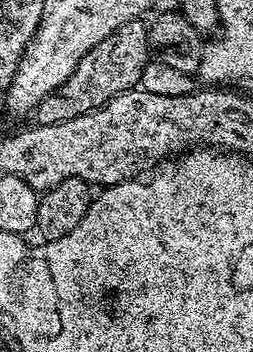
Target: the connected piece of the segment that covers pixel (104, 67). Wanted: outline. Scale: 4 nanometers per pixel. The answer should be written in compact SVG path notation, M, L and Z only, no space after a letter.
M140 19L127 21L86 54L78 67L74 67L74 75L70 75L70 79L63 81L53 93L42 99L34 114L35 120L41 125L53 125L59 121L74 119L91 109L102 108L119 93L141 84L140 76L148 65L148 53L150 54L148 25Z

